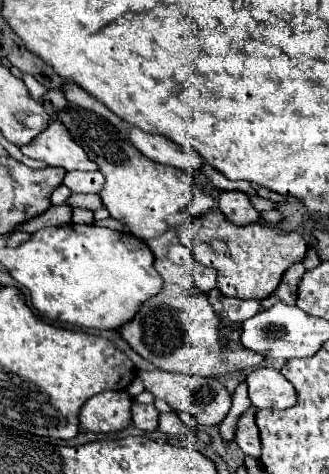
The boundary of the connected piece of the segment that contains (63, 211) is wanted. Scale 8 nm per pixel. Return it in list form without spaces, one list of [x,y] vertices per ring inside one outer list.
[[[62,204],[62,206],[52,206],[48,212],[24,222],[22,226],[18,226],[18,230],[22,232],[36,232],[40,228],[46,228],[46,226],[64,226],[64,224],[70,224],[70,218],[72,218],[72,210],[70,206]]]

